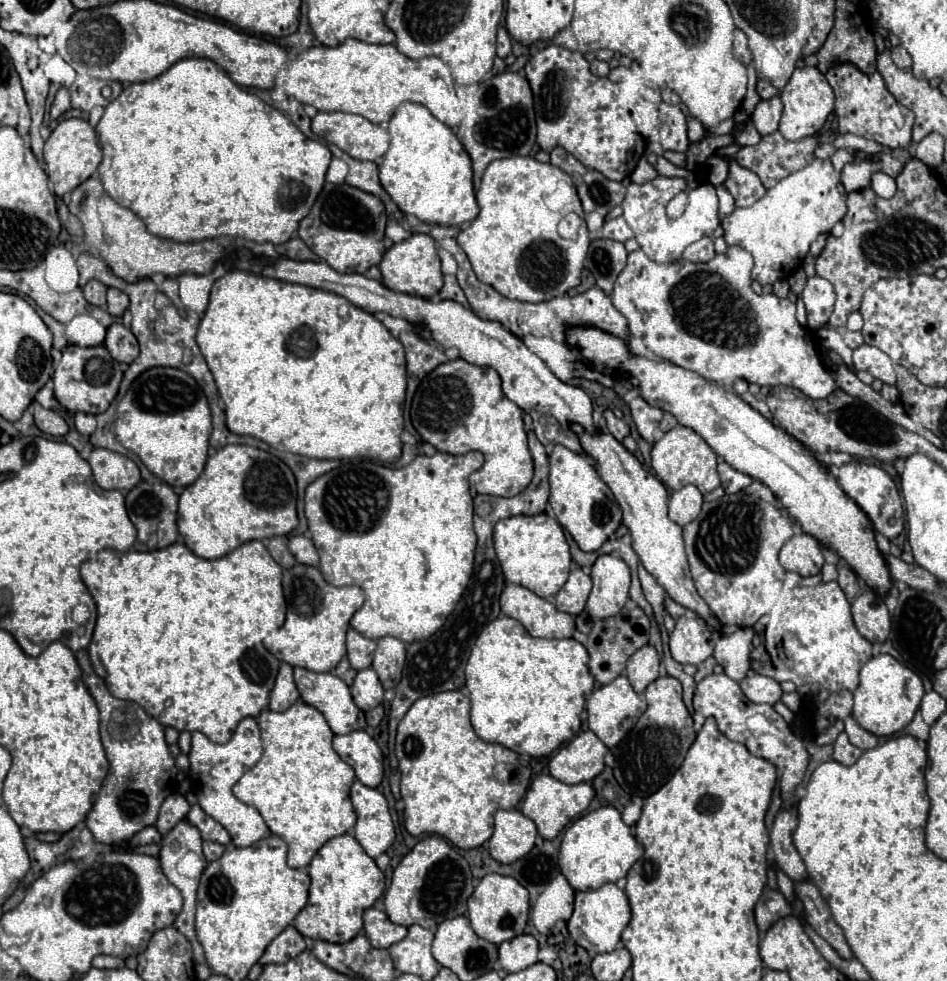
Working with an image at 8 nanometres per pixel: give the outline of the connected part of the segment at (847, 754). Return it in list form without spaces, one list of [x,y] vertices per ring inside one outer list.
[[[842,732],[842,734],[836,738],[836,742],[834,742],[834,754],[832,754],[832,758],[834,758],[836,762],[840,762],[840,764],[850,766],[850,764],[854,764],[854,762],[858,760],[858,756],[862,756],[862,750],[856,748],[856,746],[852,746],[852,744],[848,742],[848,736]]]

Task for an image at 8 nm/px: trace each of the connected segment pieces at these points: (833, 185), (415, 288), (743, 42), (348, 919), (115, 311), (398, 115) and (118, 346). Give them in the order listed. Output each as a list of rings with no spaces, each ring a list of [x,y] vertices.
[[[814,158],[806,168],[786,176],[776,186],[766,190],[766,194],[756,204],[748,208],[736,208],[730,216],[722,220],[722,228],[728,246],[740,246],[752,254],[754,258],[752,278],[758,280],[760,284],[774,284],[780,278],[780,274],[788,274],[794,268],[798,268],[798,260],[802,260],[808,254],[808,248],[814,242],[814,238],[824,232],[830,232],[834,224],[838,224],[844,218],[844,214],[846,200],[838,192],[838,176],[836,170],[832,168],[832,162]]]
[[[412,234],[412,238],[394,244],[390,250],[386,250],[382,262],[380,262],[382,282],[386,288],[394,292],[404,292],[420,298],[430,298],[440,292],[442,288],[442,270],[440,270],[440,258],[434,240],[430,240],[428,234]]]
[[[736,30],[734,32],[734,56],[744,64],[748,66],[752,62],[752,54],[748,50],[748,40],[746,40],[746,34],[742,30]]]
[[[342,834],[326,842],[308,866],[312,878],[308,904],[296,916],[294,928],[312,940],[326,942],[350,942],[362,930],[362,914],[368,910],[384,892],[386,880],[376,862],[364,852],[352,834]]]
[[[108,288],[108,312],[110,312],[112,316],[120,318],[120,316],[126,312],[128,306],[130,306],[130,300],[128,300],[128,296],[126,296],[122,290],[118,290],[118,288]]]
[[[406,102],[396,108],[390,126],[390,148],[384,154],[384,162],[380,164],[380,182],[390,198],[398,204],[404,214],[412,214],[422,222],[442,224],[442,226],[460,226],[464,222],[472,222],[478,216],[478,202],[474,196],[474,182],[472,182],[472,164],[470,156],[454,136],[454,132],[436,120],[430,110],[422,104]]]
[[[112,324],[108,328],[104,346],[108,348],[108,352],[114,356],[114,360],[118,362],[134,362],[138,356],[138,340],[132,334],[130,328],[124,328],[122,324]]]

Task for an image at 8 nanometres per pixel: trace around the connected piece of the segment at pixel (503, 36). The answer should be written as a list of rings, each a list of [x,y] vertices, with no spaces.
[[[500,26],[498,28],[498,56],[500,58],[506,58],[508,54],[510,54],[510,50],[512,50],[512,42],[510,42],[510,36],[508,36],[508,32]]]

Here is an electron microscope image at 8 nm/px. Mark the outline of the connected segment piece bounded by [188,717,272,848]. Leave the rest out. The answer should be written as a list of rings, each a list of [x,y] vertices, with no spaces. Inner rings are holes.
[[[244,718],[238,724],[238,730],[234,732],[232,740],[226,744],[212,744],[202,732],[192,734],[192,750],[188,754],[190,758],[190,778],[192,778],[192,790],[204,808],[208,816],[218,820],[230,834],[232,844],[242,848],[242,846],[252,846],[254,842],[268,838],[272,832],[262,820],[260,812],[244,802],[240,802],[232,794],[232,786],[240,780],[244,772],[248,772],[262,756],[262,740],[260,740],[260,728],[256,718]]]

